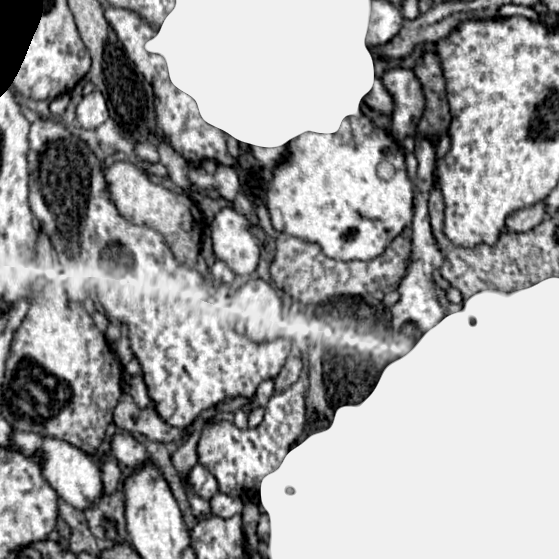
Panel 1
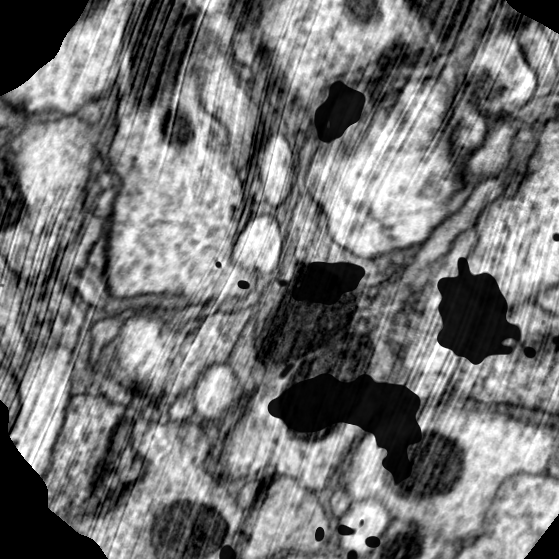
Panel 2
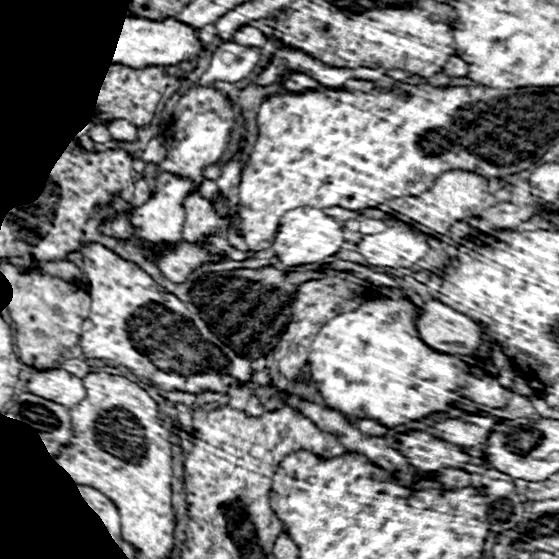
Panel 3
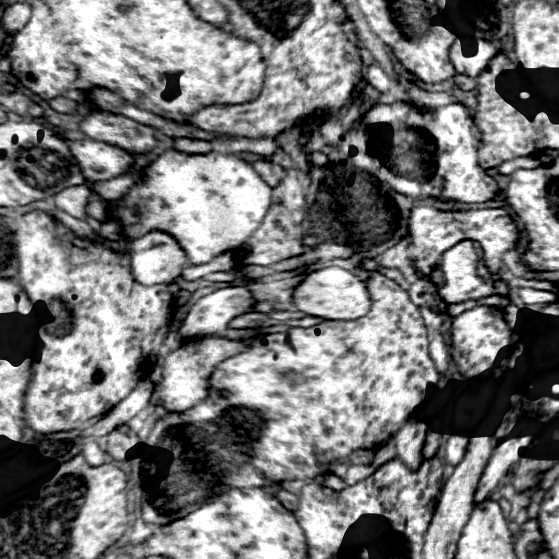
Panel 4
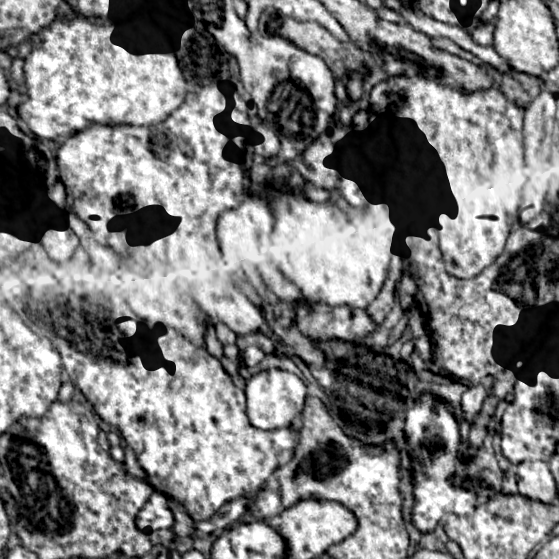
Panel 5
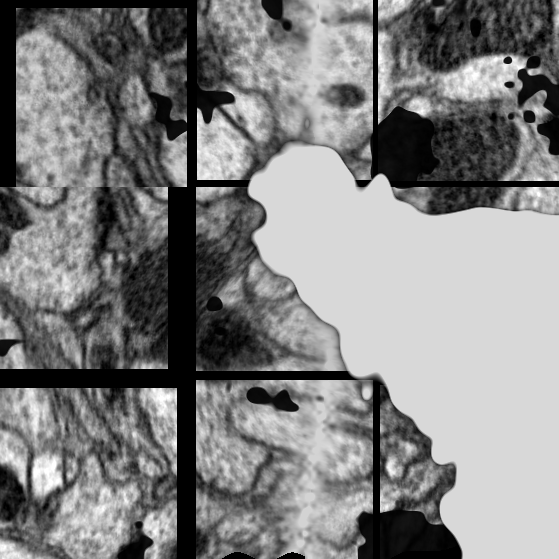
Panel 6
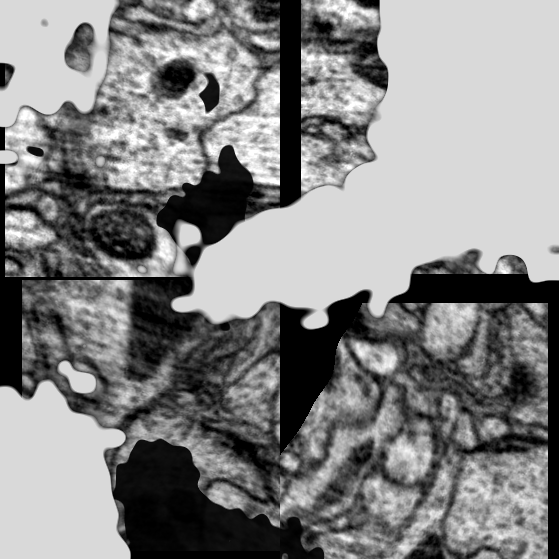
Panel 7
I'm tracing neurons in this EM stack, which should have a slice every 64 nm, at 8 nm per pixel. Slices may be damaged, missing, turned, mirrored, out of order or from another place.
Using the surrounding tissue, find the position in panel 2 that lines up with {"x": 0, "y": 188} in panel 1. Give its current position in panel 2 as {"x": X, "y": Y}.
{"x": 98, "y": 24}

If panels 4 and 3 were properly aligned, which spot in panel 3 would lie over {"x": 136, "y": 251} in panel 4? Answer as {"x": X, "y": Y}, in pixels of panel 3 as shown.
{"x": 466, "y": 349}

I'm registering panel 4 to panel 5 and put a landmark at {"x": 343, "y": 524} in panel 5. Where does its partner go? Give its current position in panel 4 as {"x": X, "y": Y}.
{"x": 470, "y": 255}

